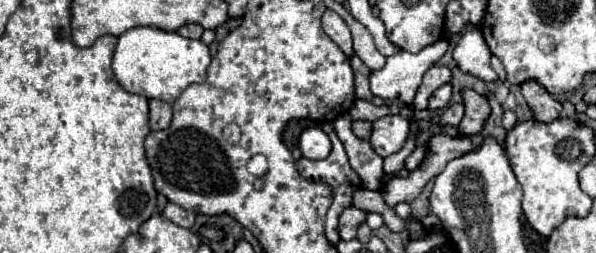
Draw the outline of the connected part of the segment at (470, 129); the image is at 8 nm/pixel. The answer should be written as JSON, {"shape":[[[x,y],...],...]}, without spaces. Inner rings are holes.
{"shape":[[[464,90],[462,98],[464,98],[464,104],[466,104],[466,114],[464,114],[464,118],[458,126],[460,136],[476,134],[476,132],[482,130],[484,120],[490,116],[488,100],[482,94],[474,92],[474,90]]]}

